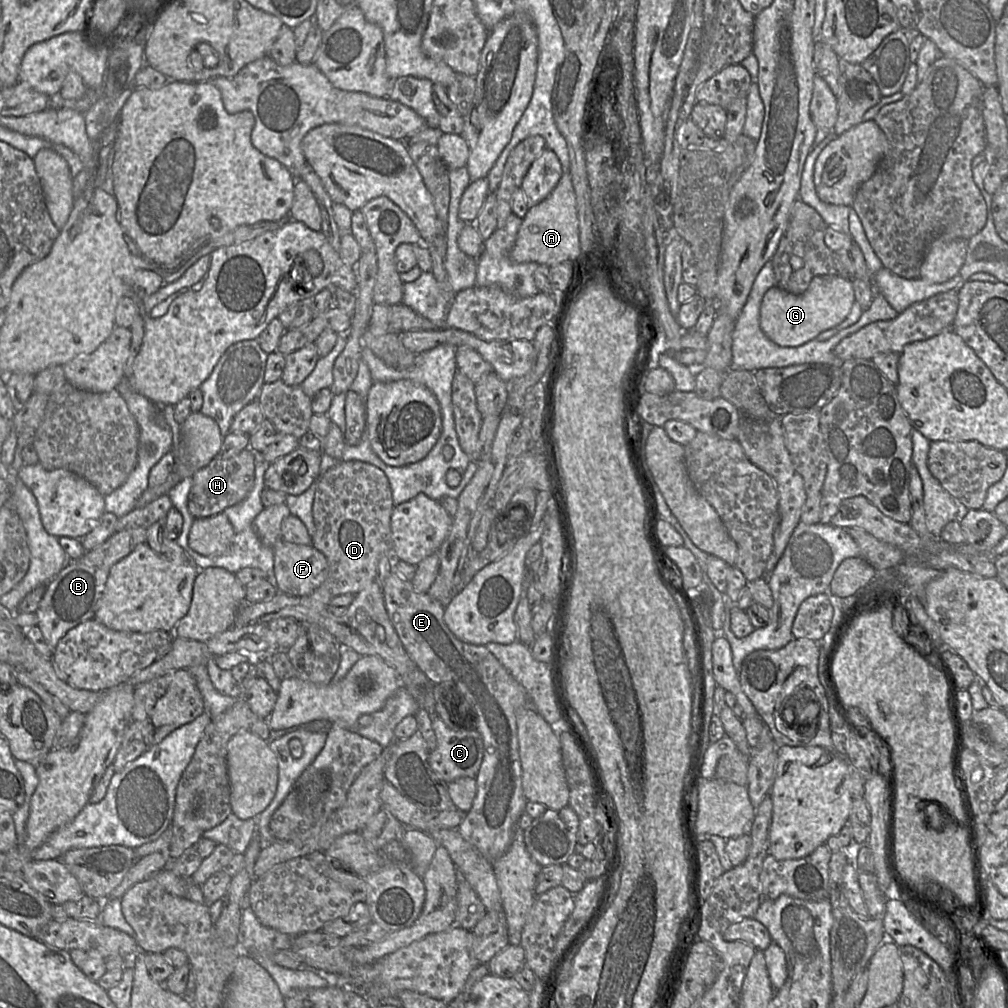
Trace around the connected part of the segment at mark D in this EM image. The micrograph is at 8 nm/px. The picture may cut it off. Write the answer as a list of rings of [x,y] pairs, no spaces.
[[[337,461],[319,476],[312,509],[315,524],[312,546],[326,557],[329,570],[325,581],[309,595],[311,601],[328,608],[333,597],[355,595],[375,580],[379,559],[392,555],[390,521],[394,507],[388,478],[382,470],[369,463]]]

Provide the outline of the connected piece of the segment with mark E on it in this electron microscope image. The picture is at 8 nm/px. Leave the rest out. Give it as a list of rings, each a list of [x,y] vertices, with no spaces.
[[[393,570],[382,586],[382,594],[388,617],[405,650],[418,668],[434,684],[453,684],[452,688],[467,702],[477,716],[476,730],[480,733],[484,744],[483,760],[476,776],[477,792],[472,807],[456,829],[483,857],[493,862],[500,858],[511,845],[518,821],[525,812],[528,801],[522,788],[516,710],[519,707],[532,707],[530,698],[523,686],[484,645],[462,642],[451,632],[443,618],[445,607],[427,592],[415,591],[411,581],[405,580]]]

